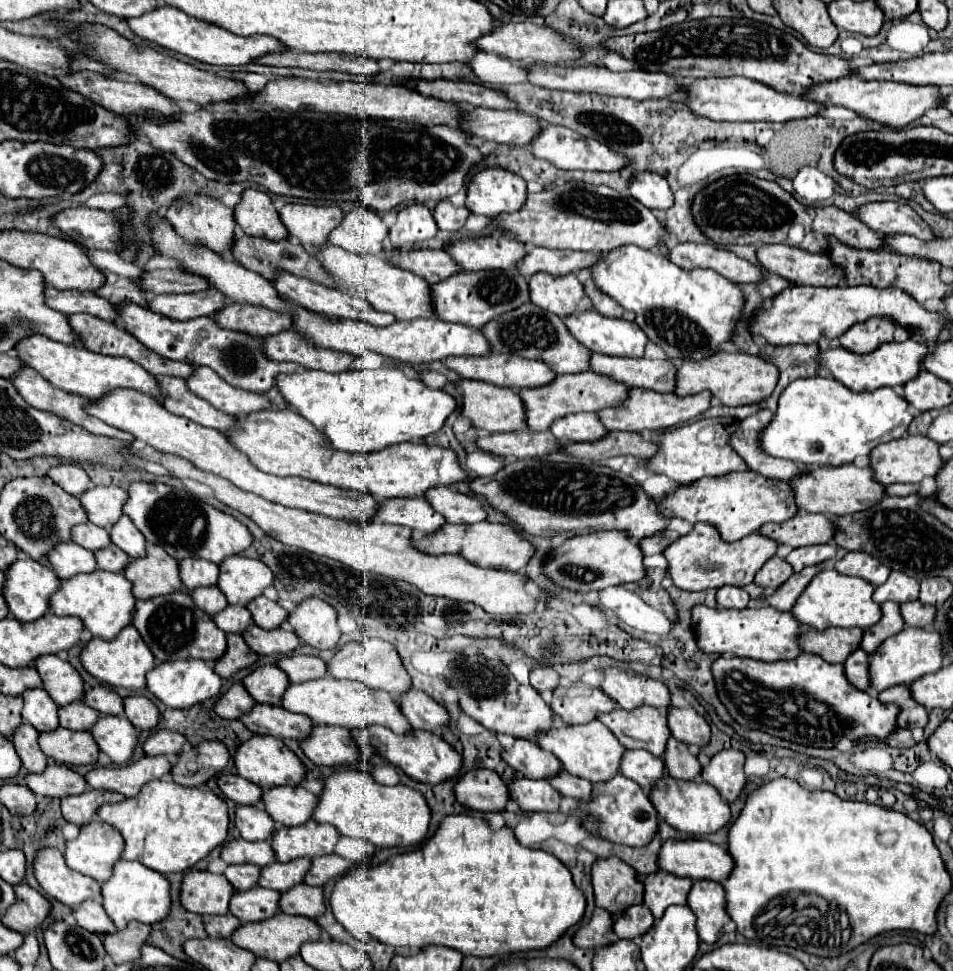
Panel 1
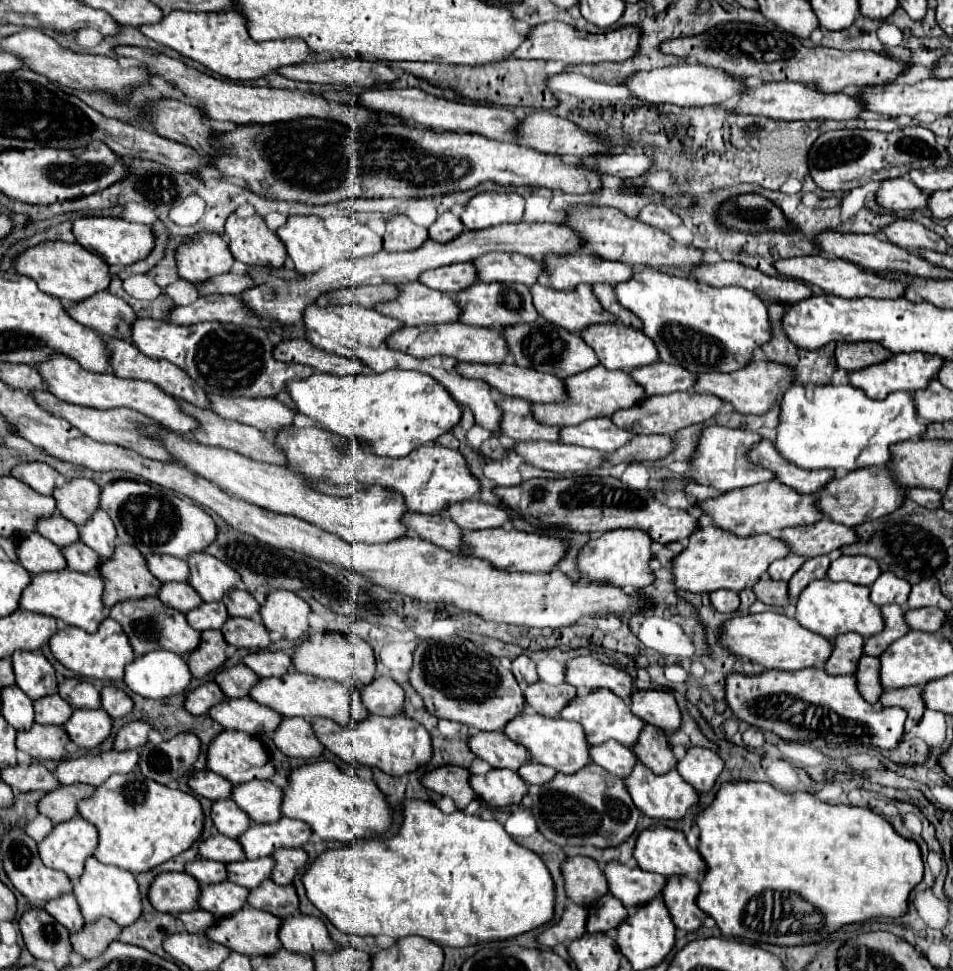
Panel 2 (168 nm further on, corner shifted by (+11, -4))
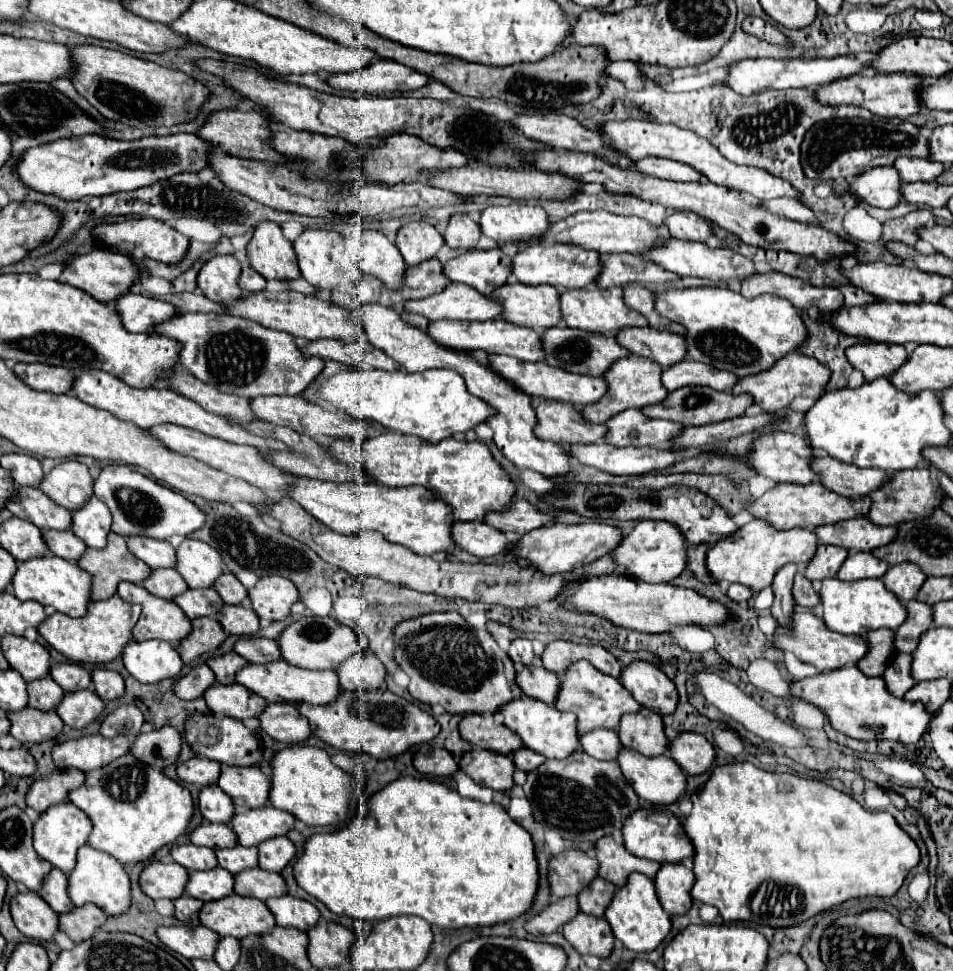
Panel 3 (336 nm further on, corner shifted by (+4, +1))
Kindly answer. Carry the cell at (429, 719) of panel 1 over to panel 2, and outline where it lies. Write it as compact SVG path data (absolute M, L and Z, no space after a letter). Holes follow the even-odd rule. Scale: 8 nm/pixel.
M379 676L369 686L359 690L361 702L367 706L371 714L381 716L397 716L403 714L403 702L405 702L405 690L391 678Z

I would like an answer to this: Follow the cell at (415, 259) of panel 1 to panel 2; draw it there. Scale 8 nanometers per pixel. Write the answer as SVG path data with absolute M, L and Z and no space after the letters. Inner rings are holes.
M461 262L461 264L449 264L433 270L425 270L419 276L421 284L441 290L445 294L457 294L459 290L471 286L475 282L475 266L471 262Z

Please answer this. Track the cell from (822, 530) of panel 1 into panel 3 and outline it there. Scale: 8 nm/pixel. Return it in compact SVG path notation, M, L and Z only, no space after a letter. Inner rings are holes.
M848 519L836 525L824 525L816 529L818 541L838 545L848 551L874 551L894 541L896 527L882 527L868 519Z

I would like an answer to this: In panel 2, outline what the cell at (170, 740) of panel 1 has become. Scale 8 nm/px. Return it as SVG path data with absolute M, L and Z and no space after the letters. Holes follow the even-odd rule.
M129 722L125 724L117 736L115 736L115 748L117 750L131 750L131 748L143 748L149 742L151 726L147 722Z

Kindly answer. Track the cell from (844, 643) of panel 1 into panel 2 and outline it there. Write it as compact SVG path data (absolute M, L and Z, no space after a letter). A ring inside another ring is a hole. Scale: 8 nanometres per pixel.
M849 632L833 640L833 654L825 662L827 674L853 674L859 658L863 656L863 636Z

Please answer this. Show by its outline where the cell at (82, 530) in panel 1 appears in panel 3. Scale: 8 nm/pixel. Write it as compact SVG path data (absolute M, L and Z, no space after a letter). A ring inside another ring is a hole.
M18 485L16 495L12 499L8 499L6 509L16 517L34 523L40 529L66 531L72 525L72 513L68 509L56 505L36 487Z

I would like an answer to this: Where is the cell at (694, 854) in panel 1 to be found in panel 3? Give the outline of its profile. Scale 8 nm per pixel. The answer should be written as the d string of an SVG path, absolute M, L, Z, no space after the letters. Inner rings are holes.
M652 807L652 809L638 809L636 813L630 813L628 821L624 821L622 837L624 837L624 847L632 855L652 859L658 863L678 863L694 855L694 847L686 837L682 823L668 809Z

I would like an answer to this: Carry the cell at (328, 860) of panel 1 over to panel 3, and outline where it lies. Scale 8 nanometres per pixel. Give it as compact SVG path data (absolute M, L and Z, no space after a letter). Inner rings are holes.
M274 837L264 841L264 845L258 845L258 853L260 869L280 873L288 865L288 861L296 855L296 849L288 837Z

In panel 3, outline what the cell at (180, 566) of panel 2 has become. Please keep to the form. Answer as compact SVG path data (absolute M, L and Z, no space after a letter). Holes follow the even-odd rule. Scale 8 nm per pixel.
M126 537L132 555L142 559L150 569L174 567L176 549L168 541L156 541L152 537Z

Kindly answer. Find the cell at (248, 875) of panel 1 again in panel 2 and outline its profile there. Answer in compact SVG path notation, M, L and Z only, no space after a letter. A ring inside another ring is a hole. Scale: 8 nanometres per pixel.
M199 858L197 862L187 864L185 870L191 876L195 876L203 886L219 884L219 882L225 882L227 880L227 870L225 870L225 864L223 862L213 862L213 860Z

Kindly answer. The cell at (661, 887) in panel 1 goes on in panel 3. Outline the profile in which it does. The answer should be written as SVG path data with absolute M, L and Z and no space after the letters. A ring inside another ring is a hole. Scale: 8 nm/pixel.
M612 835L602 837L600 841L594 843L594 853L598 861L598 877L614 883L616 887L622 887L632 871L644 873L650 879L656 875L660 869L658 861L648 861L648 859L638 859L636 855L628 853L624 845L616 843Z

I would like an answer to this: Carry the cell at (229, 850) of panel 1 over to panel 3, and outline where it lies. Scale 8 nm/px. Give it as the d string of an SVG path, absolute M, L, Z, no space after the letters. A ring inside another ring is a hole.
M204 823L188 833L188 839L194 845L204 845L210 849L226 849L238 845L236 833L226 823Z

